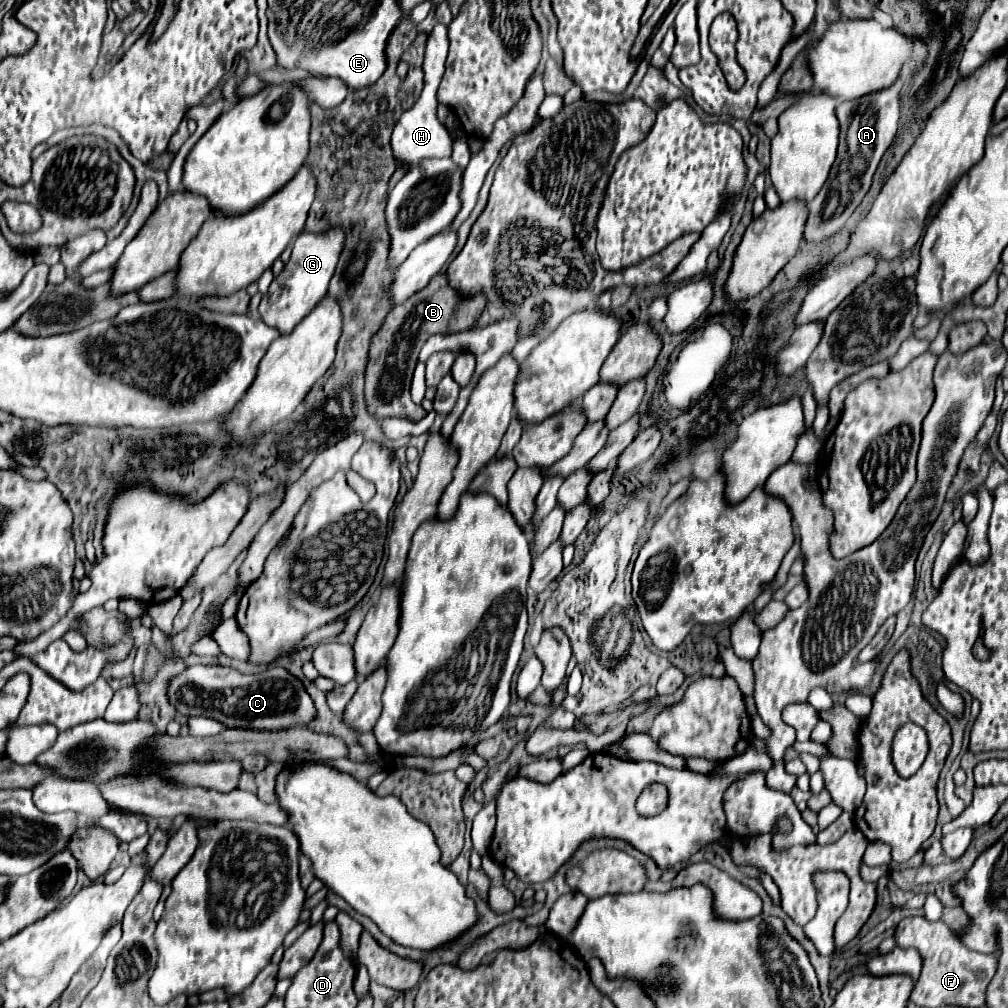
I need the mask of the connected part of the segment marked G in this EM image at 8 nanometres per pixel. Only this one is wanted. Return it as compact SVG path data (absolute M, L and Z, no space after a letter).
M340 226L328 228L326 232L320 234L304 230L296 238L290 262L284 266L282 274L278 274L272 280L268 294L260 302L260 316L268 326L278 328L282 334L292 332L294 326L326 296L340 252L344 250L344 240L346 240L346 230Z

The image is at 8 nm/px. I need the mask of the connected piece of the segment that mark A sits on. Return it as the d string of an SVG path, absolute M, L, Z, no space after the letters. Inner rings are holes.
M896 80L896 84L892 84L892 88L872 92L858 100L842 102L836 108L836 116L840 122L838 158L832 166L828 180L824 182L824 188L820 190L816 200L812 200L808 204L810 216L806 220L806 232L804 232L808 242L822 242L822 240L834 236L846 224L846 220L850 218L854 208L860 204L860 200L868 192L872 176L878 168L878 162L896 136L900 90L902 90L902 80Z

